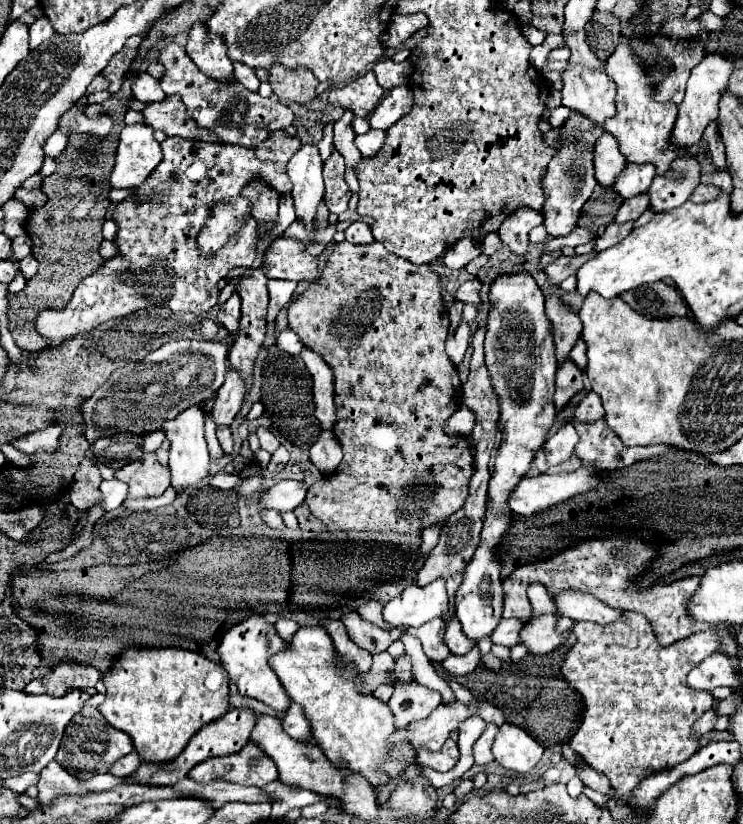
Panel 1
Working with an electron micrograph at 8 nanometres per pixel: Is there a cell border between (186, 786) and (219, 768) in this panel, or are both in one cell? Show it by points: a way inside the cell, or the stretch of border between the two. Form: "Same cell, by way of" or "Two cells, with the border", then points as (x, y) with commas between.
Two cells, with the border (188, 776), (193, 781), (202, 784), (212, 783), (214, 780), (227, 780), (233, 783), (256, 785), (263, 788)

